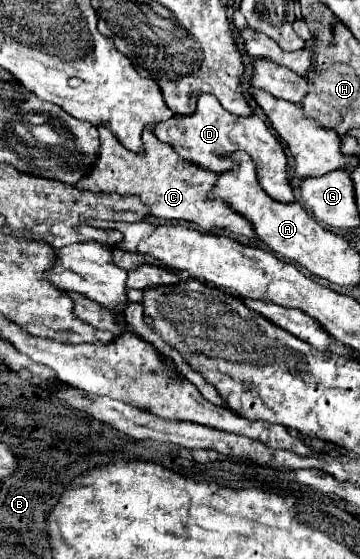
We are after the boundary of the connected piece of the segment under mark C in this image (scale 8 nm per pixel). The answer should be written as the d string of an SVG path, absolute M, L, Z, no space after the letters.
M101 123L97 127L99 131L99 151L97 151L97 163L91 167L91 171L77 183L79 189L89 191L105 191L105 193L121 193L121 195L135 195L139 197L151 211L153 217L159 219L181 219L197 223L203 231L211 231L215 227L223 227L233 235L243 237L255 237L253 227L231 207L227 207L221 199L207 199L207 191L215 185L217 173L207 171L203 167L197 167L195 163L189 163L181 159L173 147L161 143L151 129L145 127L143 131L143 153L133 153L127 147L121 145L121 141Z

